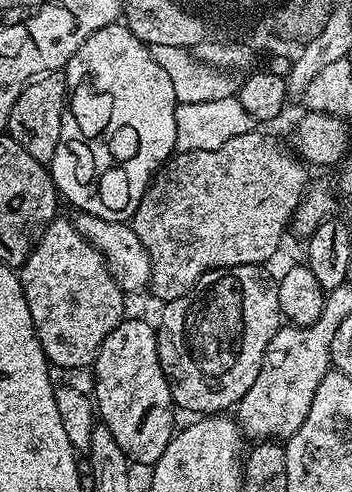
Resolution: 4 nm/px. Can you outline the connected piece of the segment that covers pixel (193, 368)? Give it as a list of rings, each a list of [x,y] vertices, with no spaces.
[[[260,265],[210,269],[197,280],[191,291],[179,299],[164,302],[161,325],[156,326],[157,350],[165,377],[169,380],[174,406],[178,410],[186,409],[193,413],[189,415],[224,414],[232,410],[243,395],[247,395],[251,383],[255,383],[267,343],[271,343],[283,324],[277,281],[269,278],[265,271]]]

